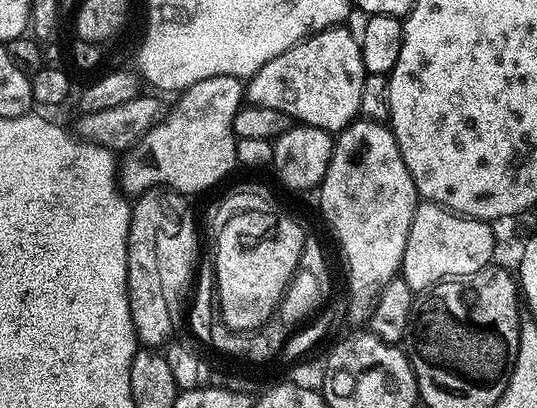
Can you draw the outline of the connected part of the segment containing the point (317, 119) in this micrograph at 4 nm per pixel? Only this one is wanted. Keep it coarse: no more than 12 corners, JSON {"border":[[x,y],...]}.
{"border":[[321,28],[255,69],[249,104],[339,134],[357,119],[342,102],[338,56]]}

